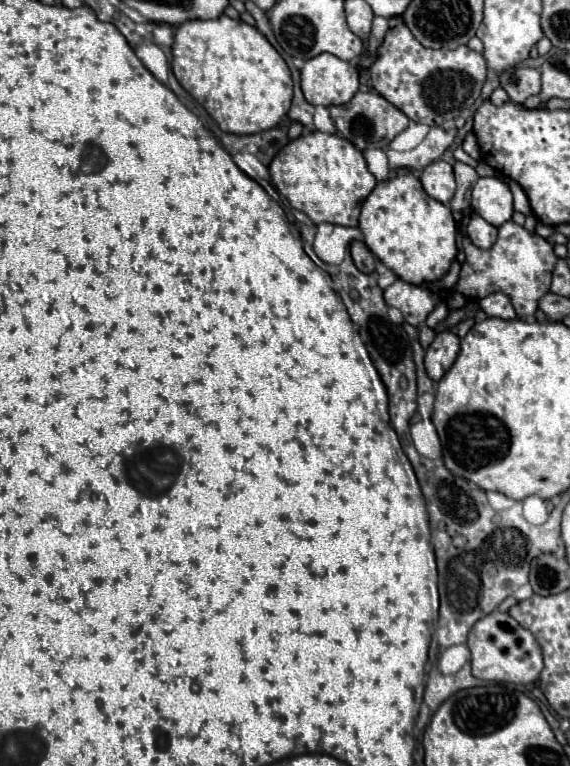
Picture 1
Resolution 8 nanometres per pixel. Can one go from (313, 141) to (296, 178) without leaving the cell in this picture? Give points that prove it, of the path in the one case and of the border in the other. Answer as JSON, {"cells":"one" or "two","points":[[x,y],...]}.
{"cells":"one","points":[[313,150],[305,162]]}

